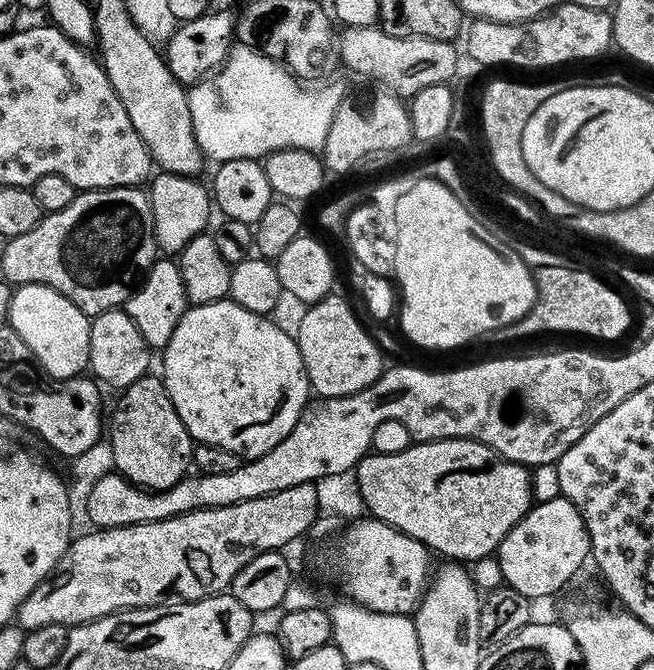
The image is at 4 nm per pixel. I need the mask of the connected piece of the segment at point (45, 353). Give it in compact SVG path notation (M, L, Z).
M21 284L12 293L7 323L43 371L55 380L68 380L88 368L90 317L58 290L41 284Z

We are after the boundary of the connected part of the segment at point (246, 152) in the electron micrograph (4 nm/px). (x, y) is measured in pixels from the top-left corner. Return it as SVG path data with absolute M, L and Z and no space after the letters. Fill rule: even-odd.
M233 47L215 72L187 89L190 118L194 122L194 134L201 152L209 161L215 162L234 158L260 160L284 149L319 153L326 142L326 134L330 134L334 104L308 88L311 87L301 83L283 64L262 55L255 47Z

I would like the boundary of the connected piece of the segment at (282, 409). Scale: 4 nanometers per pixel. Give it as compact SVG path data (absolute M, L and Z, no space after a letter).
M225 298L213 304L198 304L189 307L188 311L184 313L182 322L178 322L178 326L174 326L174 334L170 334L170 342L162 350L162 356L164 356L162 379L166 386L166 394L170 394L170 402L174 402L174 410L178 410L178 418L182 418L182 426L186 426L193 441L210 446L222 446L222 450L230 450L245 461L249 461L256 460L262 454L274 450L274 446L278 446L278 442L282 442L282 438L286 438L286 434L290 434L290 430L294 430L298 418L310 403L308 375L295 339L289 333L287 336L278 325L271 324L270 321L268 316L254 314L250 310L238 306L231 298Z

